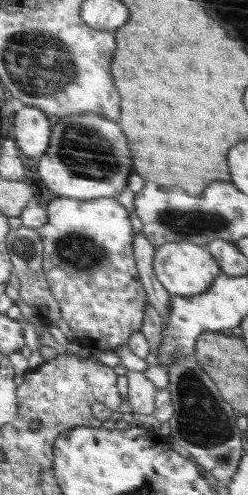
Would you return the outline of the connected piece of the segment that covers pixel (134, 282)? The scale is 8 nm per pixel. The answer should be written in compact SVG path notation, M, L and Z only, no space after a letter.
M115 197L96 198L95 200L77 200L77 198L59 198L48 206L49 223L40 230L46 246L44 267L53 294L61 303L63 318L74 334L76 342L88 345L92 350L104 351L123 346L133 332L143 326L145 316L144 283L141 282L133 254L135 232L129 222L129 212L115 200Z

